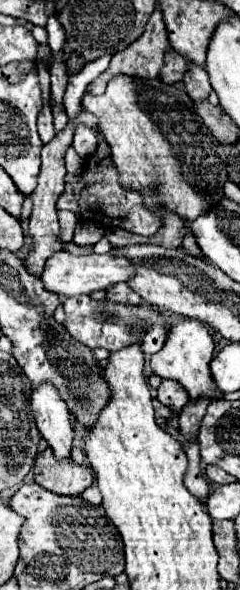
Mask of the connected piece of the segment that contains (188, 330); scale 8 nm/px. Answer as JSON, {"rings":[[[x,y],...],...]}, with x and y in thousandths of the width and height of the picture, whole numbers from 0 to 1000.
{"rings":[[[758,542],[717,549],[717,559],[700,563],[700,576],[683,590],[625,607],[625,620],[650,637],[750,647],[775,658],[792,681],[817,681],[825,675],[892,678],[892,675],[925,675],[925,661],[892,651],[875,634],[883,600],[892,600],[892,580],[858,553],[833,549],[825,542]]]}

